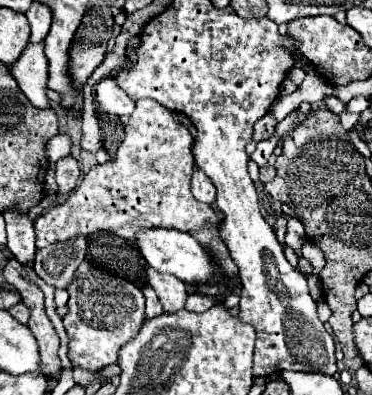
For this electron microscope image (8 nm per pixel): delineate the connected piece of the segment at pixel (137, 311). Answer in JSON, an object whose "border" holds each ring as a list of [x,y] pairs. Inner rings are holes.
{"border":[[[84,260],[80,264],[80,268],[76,268],[76,280],[72,280],[66,290],[70,294],[70,300],[68,300],[68,314],[62,320],[64,320],[66,334],[70,338],[68,358],[70,358],[72,366],[80,366],[80,368],[88,368],[88,370],[102,370],[108,364],[116,364],[120,346],[124,346],[138,334],[138,330],[146,318],[142,290],[116,274],[110,274],[110,272],[104,272],[96,266],[92,266],[92,262],[88,262],[88,260]]]}

